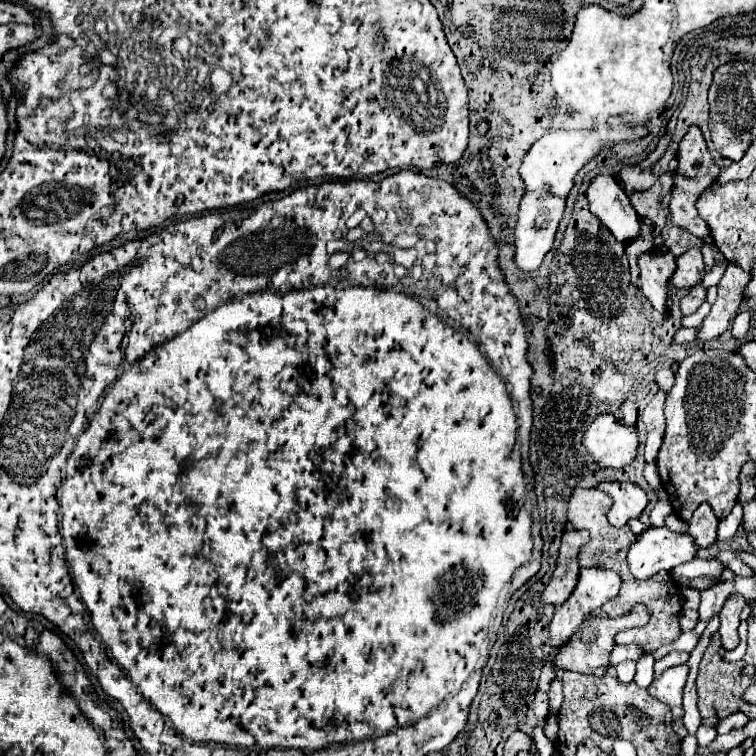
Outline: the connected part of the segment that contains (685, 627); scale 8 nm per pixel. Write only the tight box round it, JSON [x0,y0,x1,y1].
[680,611,698,631]

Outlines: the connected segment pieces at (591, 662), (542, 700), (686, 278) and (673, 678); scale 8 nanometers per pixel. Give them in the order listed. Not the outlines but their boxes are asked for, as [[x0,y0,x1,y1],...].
[[554,605,650,675],[534,693,550,719],[670,249,706,289],[648,665,688,719]]

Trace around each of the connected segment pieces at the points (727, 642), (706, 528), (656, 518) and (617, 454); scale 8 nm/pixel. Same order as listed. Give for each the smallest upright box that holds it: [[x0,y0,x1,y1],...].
[[718,595,745,651],[688,503,718,547],[650,501,672,525],[584,413,638,469]]

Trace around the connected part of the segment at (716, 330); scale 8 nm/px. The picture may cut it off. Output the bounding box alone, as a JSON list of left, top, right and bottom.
[698,263,750,341]

